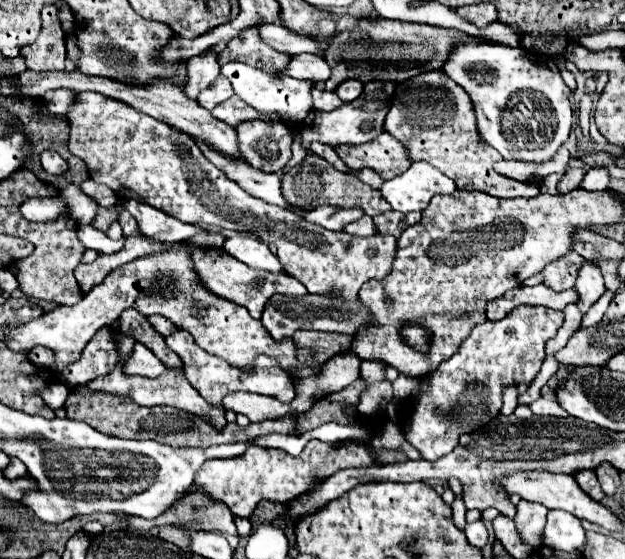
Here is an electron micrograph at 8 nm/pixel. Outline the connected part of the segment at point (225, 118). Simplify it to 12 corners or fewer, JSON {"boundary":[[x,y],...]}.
{"boundary":[[233,96],[211,112],[217,120],[237,126],[239,122],[265,118]]}

